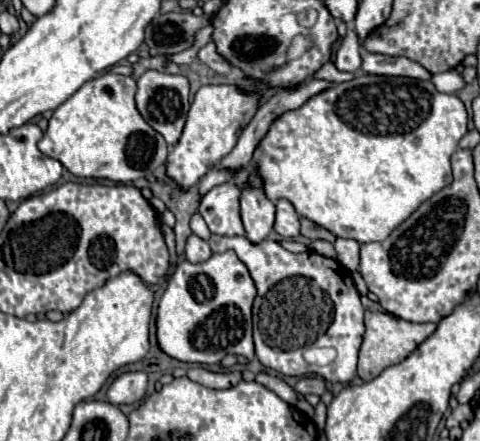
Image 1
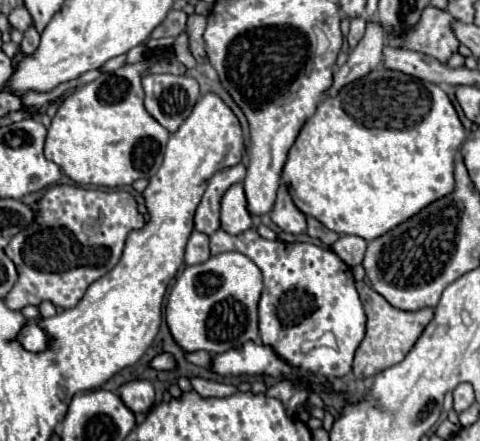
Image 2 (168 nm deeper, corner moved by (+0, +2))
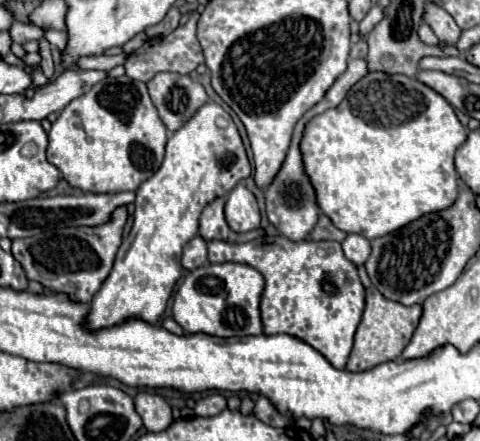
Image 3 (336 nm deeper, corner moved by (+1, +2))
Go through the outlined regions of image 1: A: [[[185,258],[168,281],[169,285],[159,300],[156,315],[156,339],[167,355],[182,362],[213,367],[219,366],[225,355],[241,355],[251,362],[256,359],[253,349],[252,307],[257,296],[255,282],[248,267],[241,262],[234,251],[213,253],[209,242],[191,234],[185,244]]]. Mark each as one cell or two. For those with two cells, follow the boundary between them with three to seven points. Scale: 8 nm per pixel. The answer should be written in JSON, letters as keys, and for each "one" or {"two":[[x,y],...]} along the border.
{"A":{"two":[[213,254],[200,262],[194,263],[184,260]]}}

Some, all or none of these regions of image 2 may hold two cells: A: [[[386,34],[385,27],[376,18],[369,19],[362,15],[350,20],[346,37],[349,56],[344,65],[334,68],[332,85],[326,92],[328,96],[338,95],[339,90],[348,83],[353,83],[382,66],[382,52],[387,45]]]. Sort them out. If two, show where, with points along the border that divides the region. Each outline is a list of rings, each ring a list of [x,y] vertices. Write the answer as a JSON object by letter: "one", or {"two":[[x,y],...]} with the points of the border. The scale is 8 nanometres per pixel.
{"A":{"two":[[368,18],[361,38],[350,50]]}}

